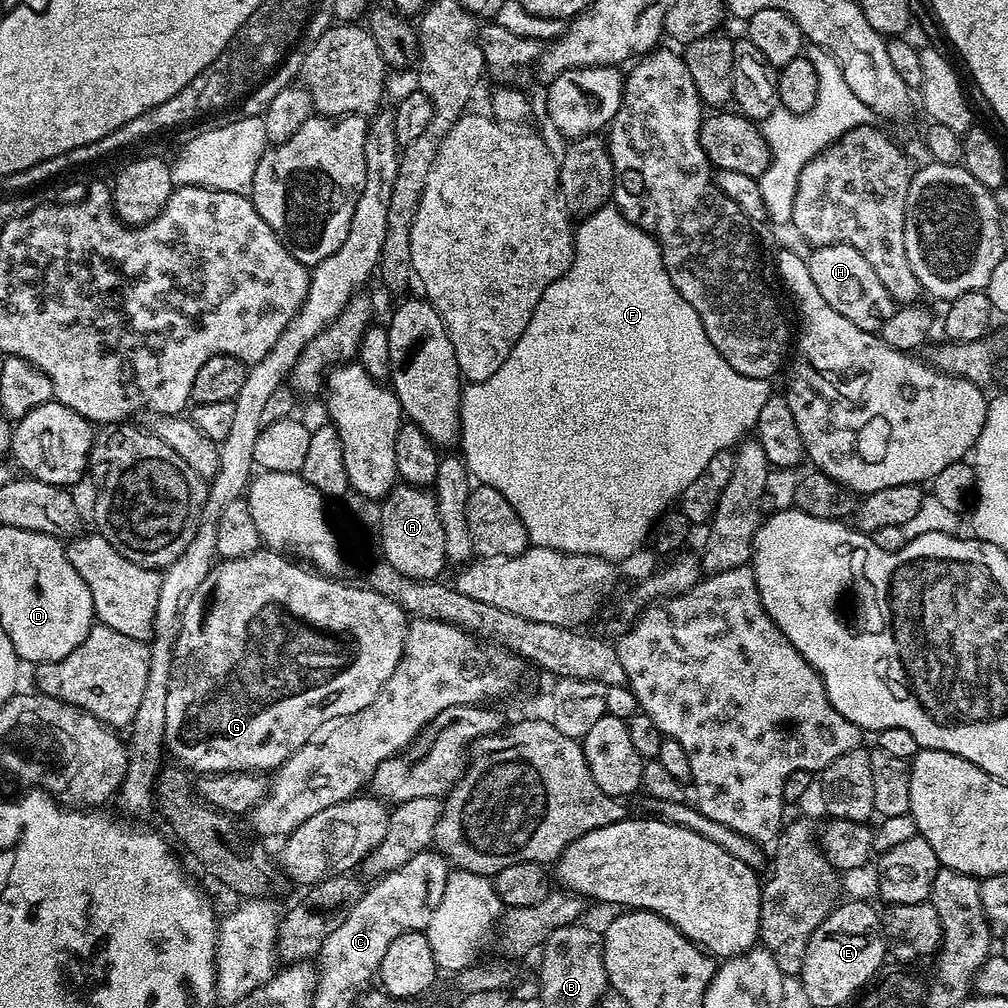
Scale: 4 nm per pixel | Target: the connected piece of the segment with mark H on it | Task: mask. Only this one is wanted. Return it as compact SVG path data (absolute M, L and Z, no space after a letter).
M831 244L821 248L812 248L811 255L807 257L810 278L814 278L814 286L818 286L818 291L842 318L850 318L854 326L858 326L867 332L879 333L886 322L897 310L897 303L893 300L892 295L878 282L878 274L874 274L870 262L854 250L854 246L845 244Z

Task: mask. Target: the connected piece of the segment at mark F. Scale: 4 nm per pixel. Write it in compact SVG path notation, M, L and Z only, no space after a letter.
M605 206L583 217L575 225L574 239L576 253L571 266L566 274L562 274L562 278L550 285L546 294L542 294L530 318L530 326L526 326L506 362L502 362L502 366L498 366L490 378L477 384L469 383L461 391L458 448L461 448L459 451L469 473L475 479L477 476L480 484L498 490L498 494L502 494L502 498L514 506L533 545L570 555L600 556L606 561L619 562L634 555L643 546L644 539L649 539L653 525L679 501L686 486L690 486L690 482L694 482L694 478L706 470L706 462L710 462L716 452L729 451L741 437L755 429L758 414L762 414L762 406L766 406L768 401L770 384L768 380L738 374L738 370L734 370L734 366L730 366L730 362L726 362L726 358L714 350L714 342L710 342L702 326L702 318L698 318L698 310L694 310L694 306L690 306L690 302L678 294L674 282L670 282L670 274L662 262L659 242L636 224L631 224L616 207Z

